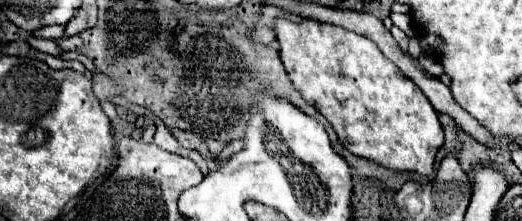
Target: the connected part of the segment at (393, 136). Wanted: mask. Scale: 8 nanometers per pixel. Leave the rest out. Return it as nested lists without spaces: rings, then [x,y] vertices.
[[[276,18],[274,34],[280,44],[282,64],[292,84],[298,88],[298,92],[304,96],[308,104],[316,106],[316,110],[322,116],[326,116],[326,120],[334,126],[340,142],[352,154],[380,162],[382,166],[392,170],[412,170],[422,176],[428,176],[434,170],[436,152],[444,144],[444,132],[438,114],[428,102],[428,98],[422,94],[422,90],[412,80],[408,80],[400,72],[400,68],[392,60],[388,60],[372,40],[356,32],[344,30],[340,26],[308,18],[300,22]]]

